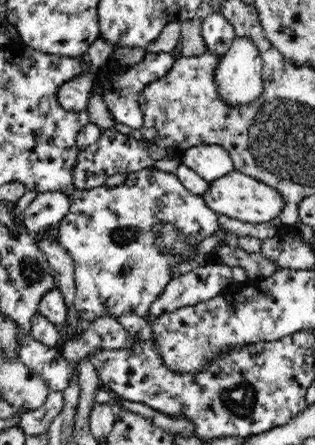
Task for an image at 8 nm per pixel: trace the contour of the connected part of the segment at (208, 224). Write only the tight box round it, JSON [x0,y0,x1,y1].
[56,166,220,323]

